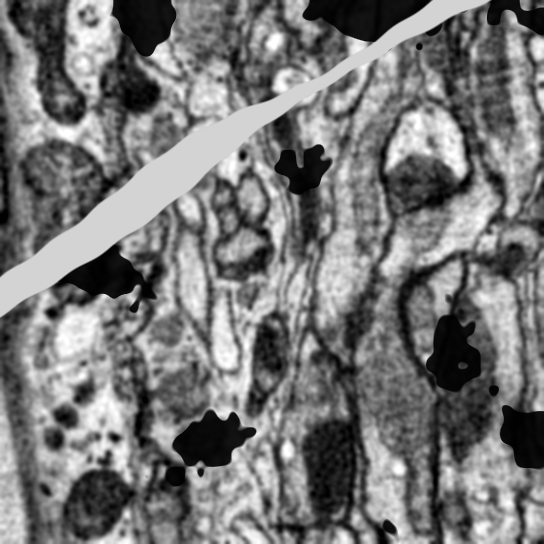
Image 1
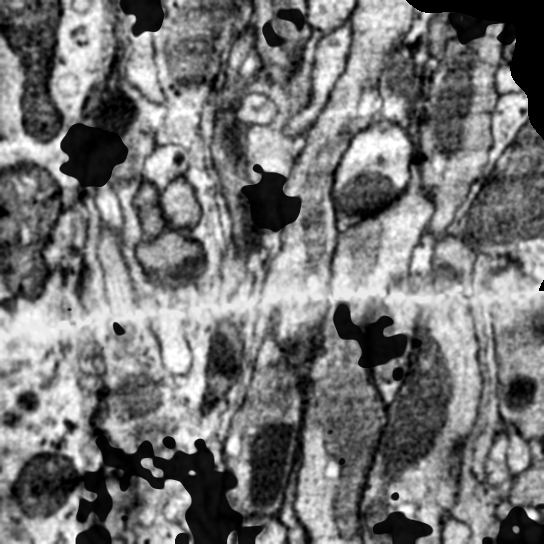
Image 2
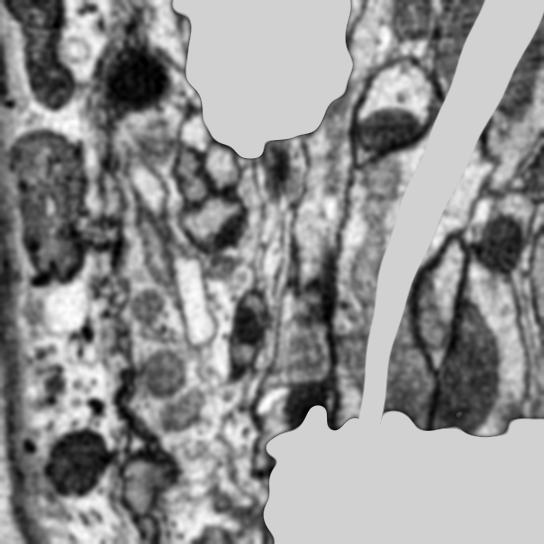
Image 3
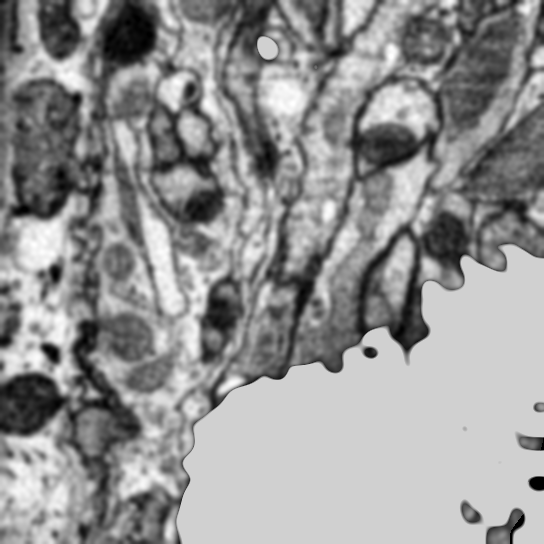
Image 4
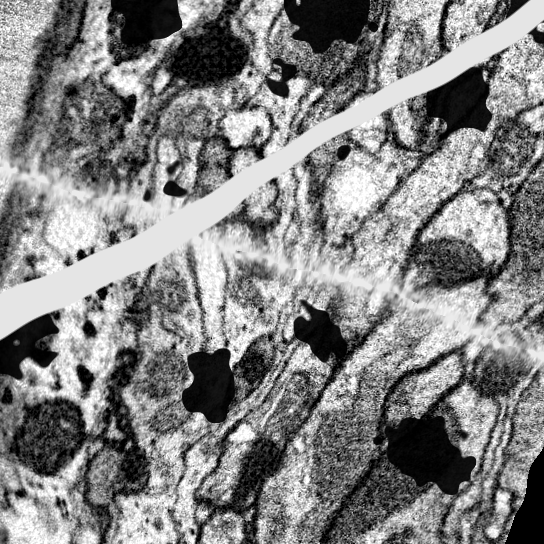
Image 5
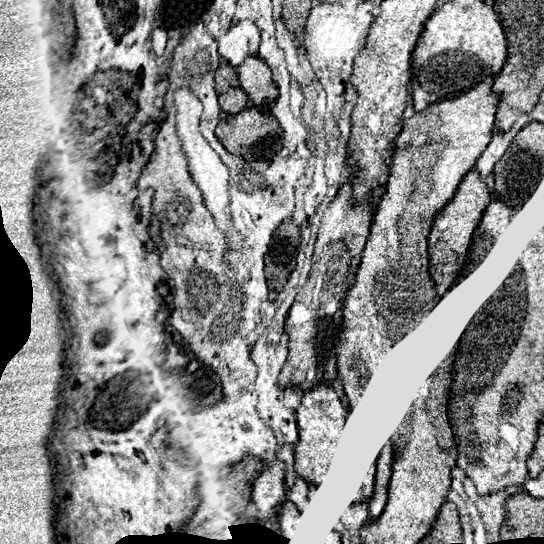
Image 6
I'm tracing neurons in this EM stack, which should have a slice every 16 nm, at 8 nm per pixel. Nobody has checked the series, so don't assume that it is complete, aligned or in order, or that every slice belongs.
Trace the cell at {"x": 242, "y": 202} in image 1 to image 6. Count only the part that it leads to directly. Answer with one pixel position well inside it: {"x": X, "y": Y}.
{"x": 256, "y": 78}

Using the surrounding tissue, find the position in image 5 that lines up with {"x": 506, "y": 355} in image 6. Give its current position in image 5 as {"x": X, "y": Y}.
{"x": 412, "y": 499}

